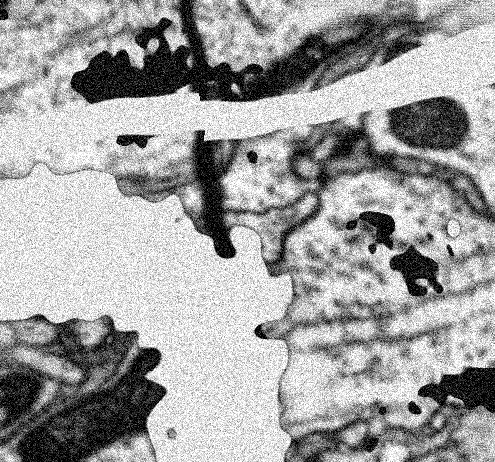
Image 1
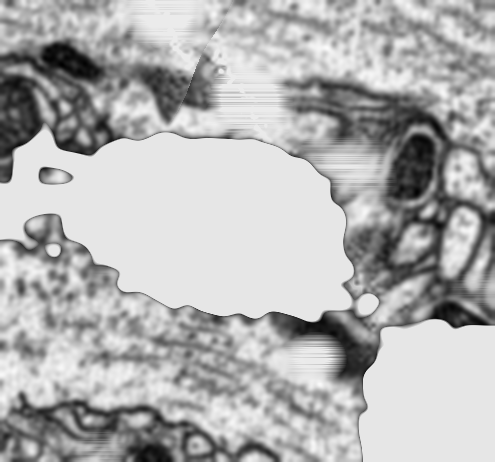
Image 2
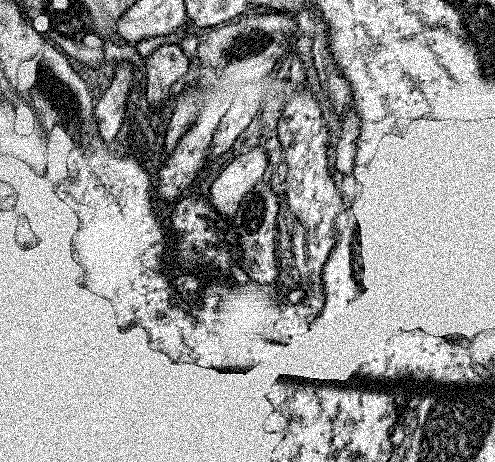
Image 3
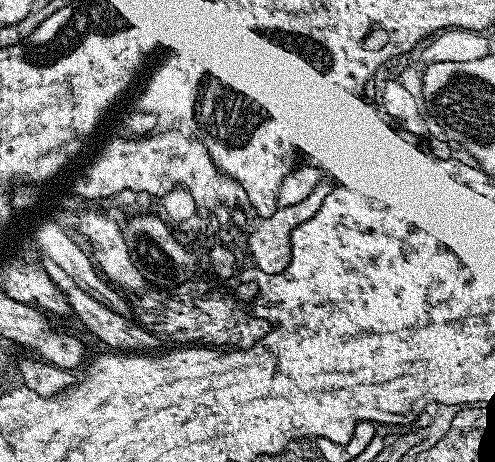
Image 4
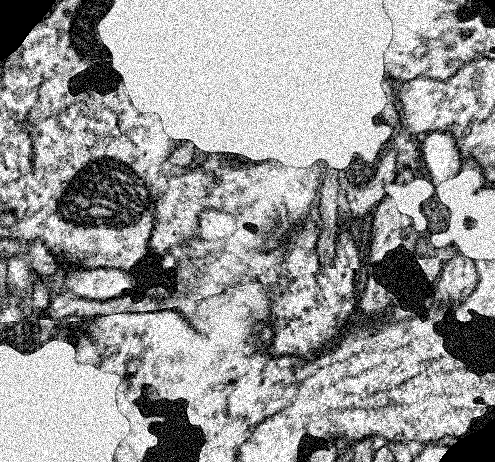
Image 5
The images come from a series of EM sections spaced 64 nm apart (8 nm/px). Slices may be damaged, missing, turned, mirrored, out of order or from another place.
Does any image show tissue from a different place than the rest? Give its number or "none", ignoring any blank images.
none

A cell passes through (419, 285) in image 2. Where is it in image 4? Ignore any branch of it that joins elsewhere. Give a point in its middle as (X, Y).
(42, 379)

